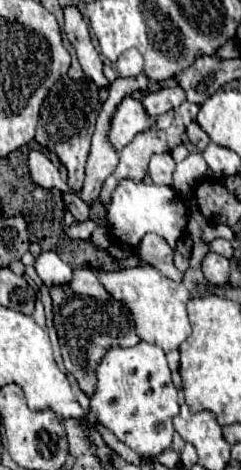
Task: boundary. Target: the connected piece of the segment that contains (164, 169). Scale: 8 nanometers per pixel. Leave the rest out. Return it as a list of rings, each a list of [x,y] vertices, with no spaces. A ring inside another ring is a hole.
[[[170,153],[154,155],[154,157],[150,159],[148,175],[150,175],[150,179],[152,179],[156,185],[172,187],[172,173],[174,173],[174,169],[176,169],[176,163],[174,163],[174,159],[170,157]]]

